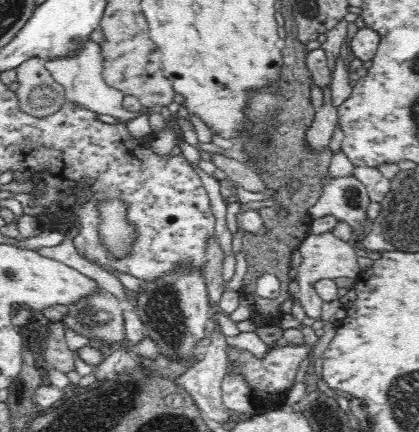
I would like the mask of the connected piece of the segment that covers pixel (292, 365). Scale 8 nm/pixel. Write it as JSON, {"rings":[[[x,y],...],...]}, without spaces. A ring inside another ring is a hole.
{"rings":[[[281,343],[277,347],[270,348],[265,355],[265,358],[257,359],[255,355],[249,353],[247,350],[239,349],[237,347],[231,347],[227,349],[228,358],[236,360],[242,364],[238,368],[238,372],[244,376],[246,382],[250,384],[252,390],[254,390],[254,396],[256,400],[266,408],[267,411],[271,411],[273,404],[281,401],[286,395],[285,392],[291,388],[295,376],[297,376],[299,366],[301,362],[309,356],[309,347],[303,344],[301,346],[289,347],[288,343]]]}

